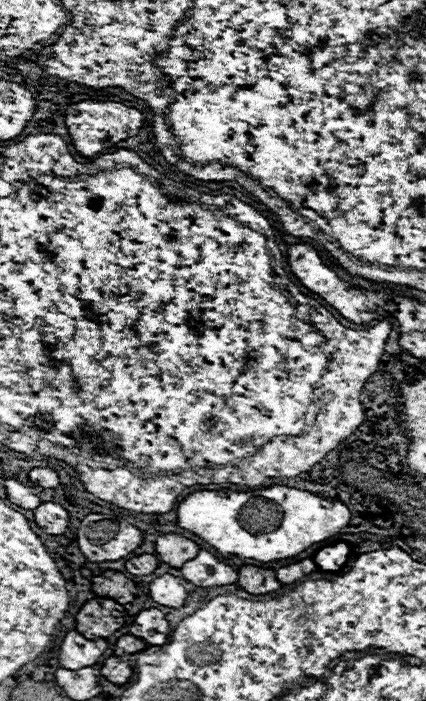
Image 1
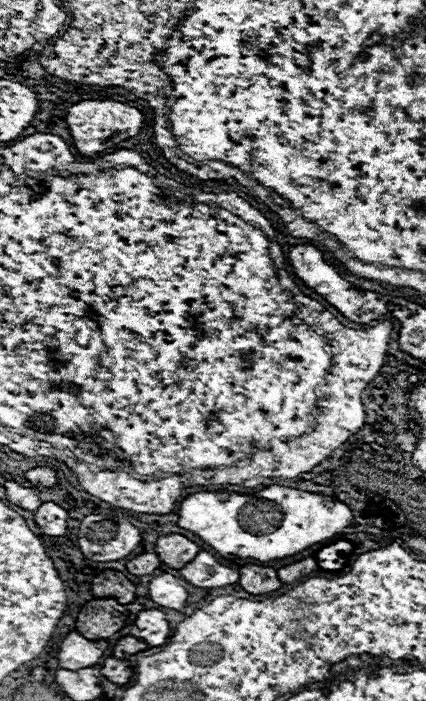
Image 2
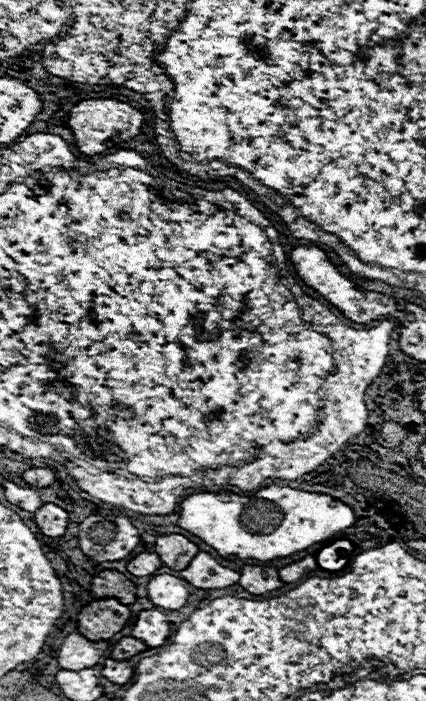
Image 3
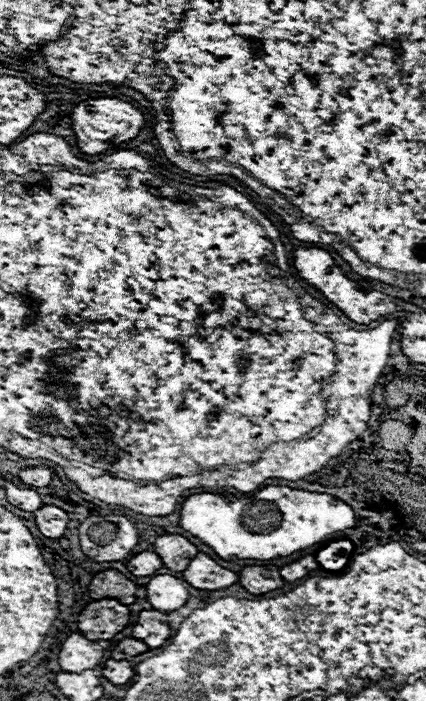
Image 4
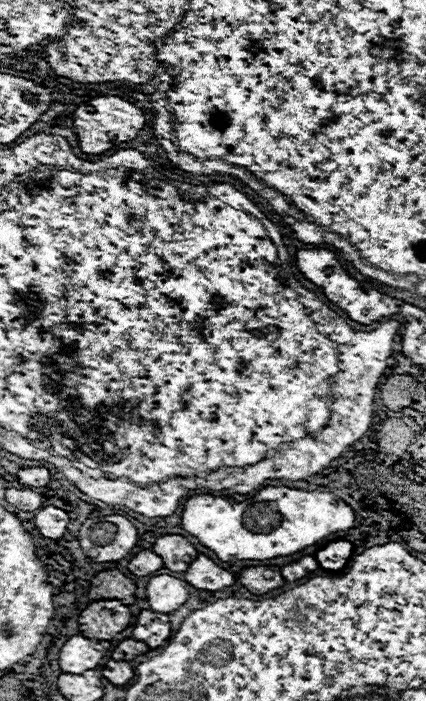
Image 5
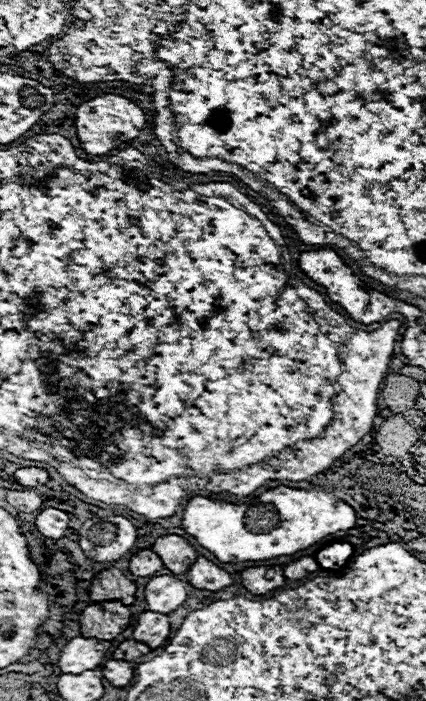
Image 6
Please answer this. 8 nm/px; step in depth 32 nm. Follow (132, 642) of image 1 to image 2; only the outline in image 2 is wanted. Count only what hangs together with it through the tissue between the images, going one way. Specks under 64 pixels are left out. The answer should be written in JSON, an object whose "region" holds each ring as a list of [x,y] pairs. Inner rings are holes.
{"region":[[[124,636],[124,638],[120,638],[118,644],[114,646],[112,656],[114,656],[114,658],[128,658],[128,656],[132,656],[132,654],[138,654],[138,652],[146,650],[146,648],[148,648],[146,642],[138,640],[138,638],[134,638],[134,636]]]}

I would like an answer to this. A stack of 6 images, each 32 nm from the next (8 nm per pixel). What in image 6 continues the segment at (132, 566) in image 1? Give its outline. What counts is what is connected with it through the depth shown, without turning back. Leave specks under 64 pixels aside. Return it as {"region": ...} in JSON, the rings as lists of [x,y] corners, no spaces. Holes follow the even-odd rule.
{"region":[[[140,550],[130,558],[130,572],[134,576],[152,576],[162,568],[164,568],[162,560],[152,550]]]}

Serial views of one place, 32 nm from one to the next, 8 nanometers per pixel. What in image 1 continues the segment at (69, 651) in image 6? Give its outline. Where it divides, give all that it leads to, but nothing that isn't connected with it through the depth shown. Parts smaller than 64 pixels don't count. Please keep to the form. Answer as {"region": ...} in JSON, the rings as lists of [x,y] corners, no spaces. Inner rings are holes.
{"region":[[[76,630],[68,632],[62,646],[60,646],[60,666],[68,670],[80,670],[86,666],[98,664],[100,656],[106,652],[108,642],[106,640],[86,640],[82,634]]]}

